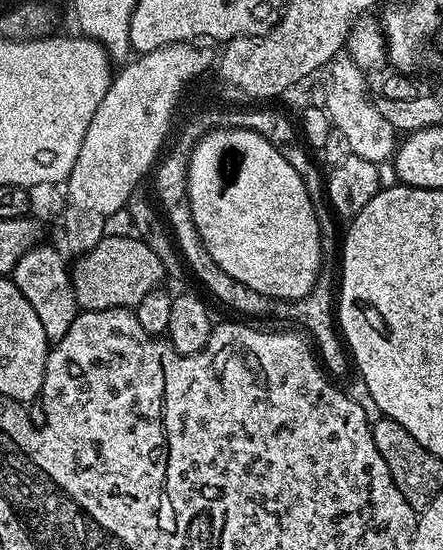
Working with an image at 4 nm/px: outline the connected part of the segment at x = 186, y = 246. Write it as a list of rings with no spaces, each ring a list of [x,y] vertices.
[[[181,181],[181,197],[155,197],[155,201],[173,234],[173,240],[177,242],[177,252],[181,254],[188,272],[194,273],[201,280],[202,287],[206,289],[204,292],[210,298],[212,298],[211,296],[218,297],[223,304],[251,315],[268,311],[269,305],[271,305],[270,298],[262,296],[259,291],[251,291],[251,287],[239,283],[239,279],[231,279],[231,275],[227,275],[227,271],[223,271],[223,267],[219,267],[219,263],[215,263],[215,259],[211,259],[211,255],[207,255],[207,251],[203,247],[203,239],[199,239],[199,231],[195,227],[195,219],[191,215],[189,181]]]

